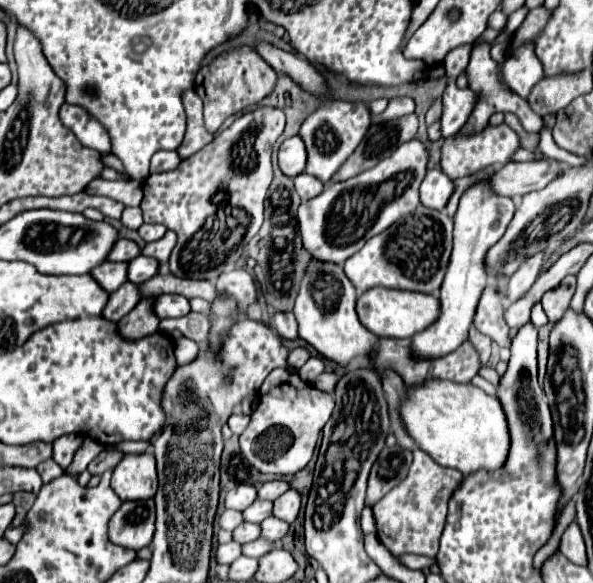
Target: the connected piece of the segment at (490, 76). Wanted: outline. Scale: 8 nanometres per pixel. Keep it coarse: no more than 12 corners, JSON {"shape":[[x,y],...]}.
{"shape":[[478,42],[466,68],[478,102],[462,132],[478,132],[494,112],[512,112],[526,132],[542,118],[506,88],[490,42]]}

